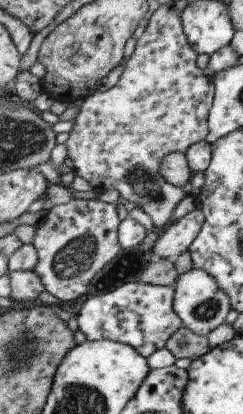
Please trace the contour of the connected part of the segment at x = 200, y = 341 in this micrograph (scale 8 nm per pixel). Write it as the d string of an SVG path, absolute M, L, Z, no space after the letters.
M183 326L169 338L166 348L174 353L177 359L199 359L212 350L207 335L196 334Z

